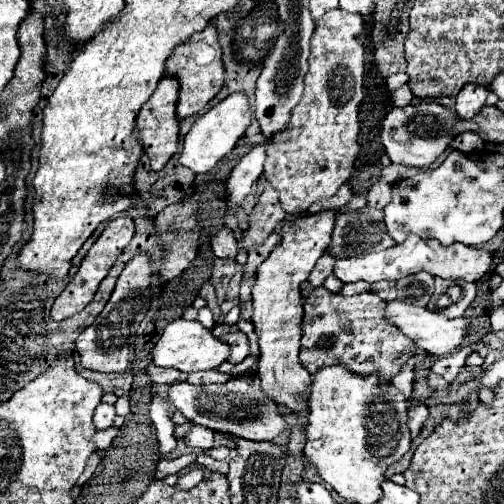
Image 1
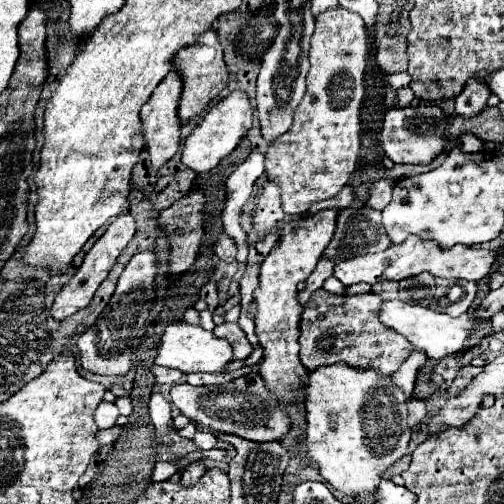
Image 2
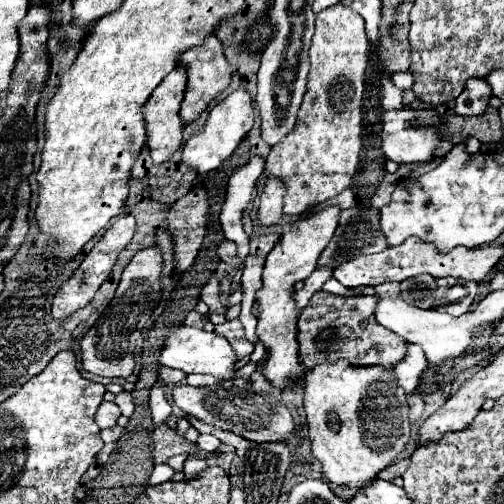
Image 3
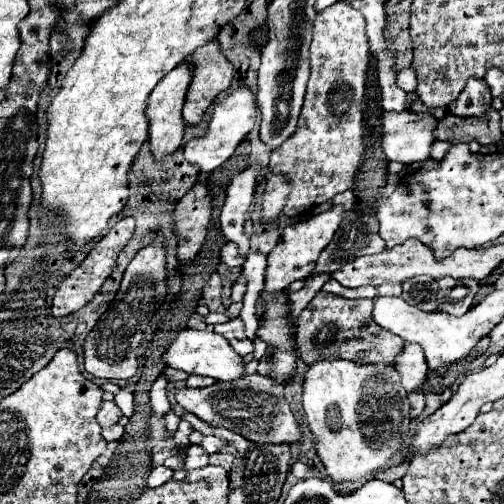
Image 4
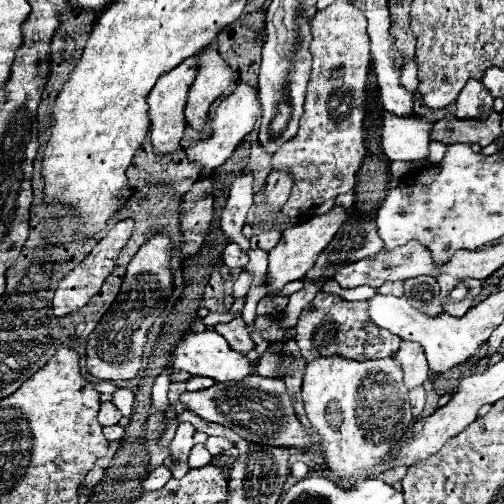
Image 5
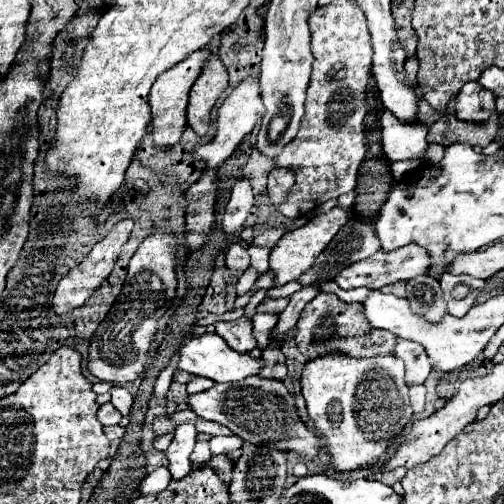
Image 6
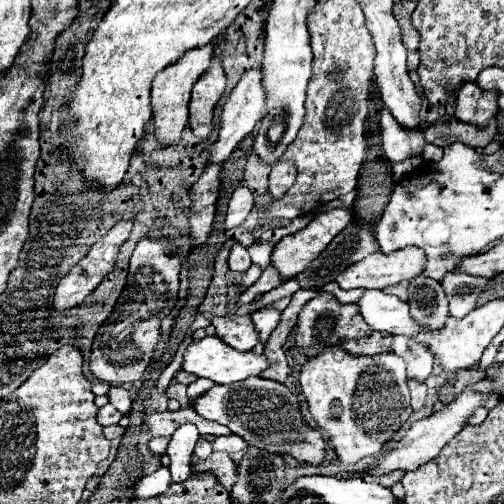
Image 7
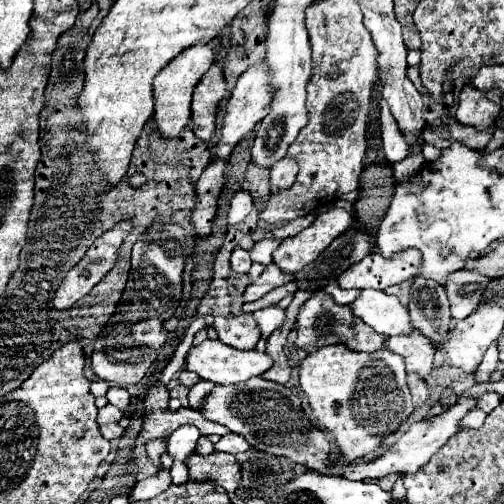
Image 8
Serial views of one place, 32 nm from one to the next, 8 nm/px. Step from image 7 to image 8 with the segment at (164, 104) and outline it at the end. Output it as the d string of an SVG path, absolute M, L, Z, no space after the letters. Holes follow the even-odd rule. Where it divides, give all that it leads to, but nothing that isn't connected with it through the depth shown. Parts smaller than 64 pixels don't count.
M220 36L212 38L206 44L194 44L180 52L172 62L162 68L162 72L154 80L154 104L156 104L156 122L158 122L158 132L164 138L178 138L180 130L188 124L190 120L190 104L192 104L192 92L194 86L200 82L200 78L208 72L208 68L216 62L218 52L222 50L222 40Z

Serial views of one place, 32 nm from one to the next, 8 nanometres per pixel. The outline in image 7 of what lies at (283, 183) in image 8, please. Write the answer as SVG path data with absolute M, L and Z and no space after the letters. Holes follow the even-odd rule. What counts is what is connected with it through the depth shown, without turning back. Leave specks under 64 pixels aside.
M276 162L272 164L270 172L270 196L280 198L296 180L296 166L290 162Z

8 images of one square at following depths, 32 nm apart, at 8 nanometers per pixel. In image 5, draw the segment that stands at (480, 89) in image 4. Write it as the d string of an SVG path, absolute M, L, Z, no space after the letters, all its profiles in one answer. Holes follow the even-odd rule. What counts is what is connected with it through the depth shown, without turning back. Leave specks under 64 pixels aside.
M468 80L456 98L456 116L462 120L488 118L492 106L494 106L494 98L480 84L480 80Z

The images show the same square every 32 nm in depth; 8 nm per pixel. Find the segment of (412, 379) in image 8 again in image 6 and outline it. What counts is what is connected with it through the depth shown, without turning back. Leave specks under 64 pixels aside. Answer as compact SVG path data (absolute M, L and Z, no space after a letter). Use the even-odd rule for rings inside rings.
M410 386L410 404L414 412L422 412L424 410L424 396L426 396L426 388L420 386Z

